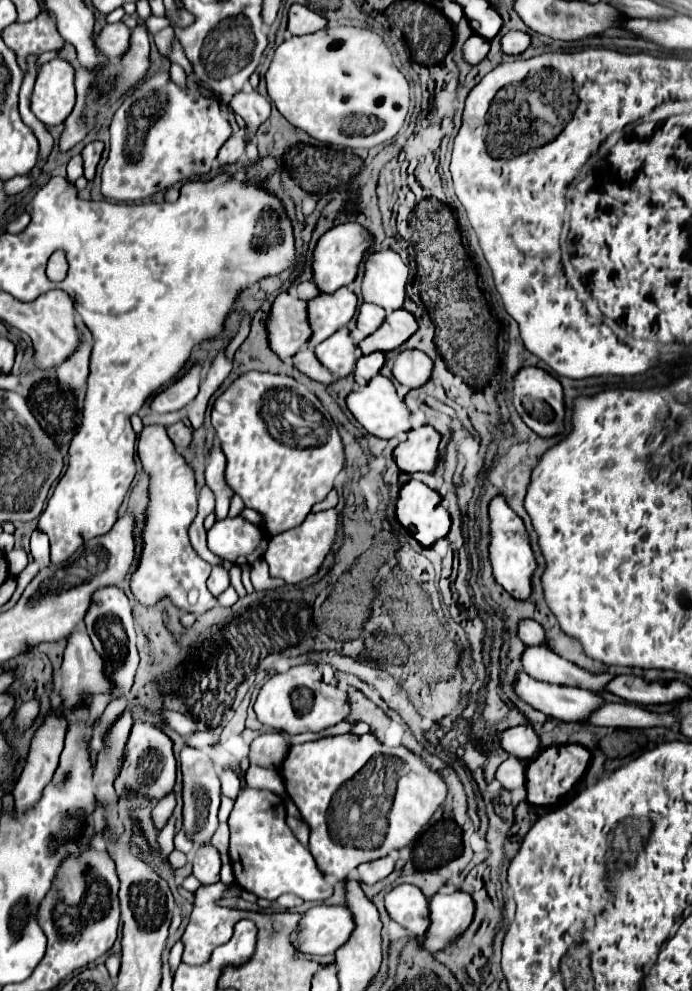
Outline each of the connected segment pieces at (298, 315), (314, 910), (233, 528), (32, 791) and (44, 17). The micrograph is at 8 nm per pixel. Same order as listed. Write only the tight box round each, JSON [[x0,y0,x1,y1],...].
[[265,293,309,361],[295,905,353,955],[207,517,269,565],[13,715,65,813],[1,11,63,69]]

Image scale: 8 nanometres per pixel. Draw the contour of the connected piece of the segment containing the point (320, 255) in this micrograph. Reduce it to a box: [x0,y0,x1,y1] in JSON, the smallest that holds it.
[311,223,371,293]

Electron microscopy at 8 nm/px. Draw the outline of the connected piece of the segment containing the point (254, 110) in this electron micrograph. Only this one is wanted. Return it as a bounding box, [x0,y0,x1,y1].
[229,89,271,143]

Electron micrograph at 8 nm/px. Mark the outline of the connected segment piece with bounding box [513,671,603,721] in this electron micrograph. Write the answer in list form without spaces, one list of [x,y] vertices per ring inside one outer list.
[[[523,671],[517,673],[513,691],[533,709],[561,721],[583,721],[603,703],[601,697],[597,697],[593,691],[537,681]]]

